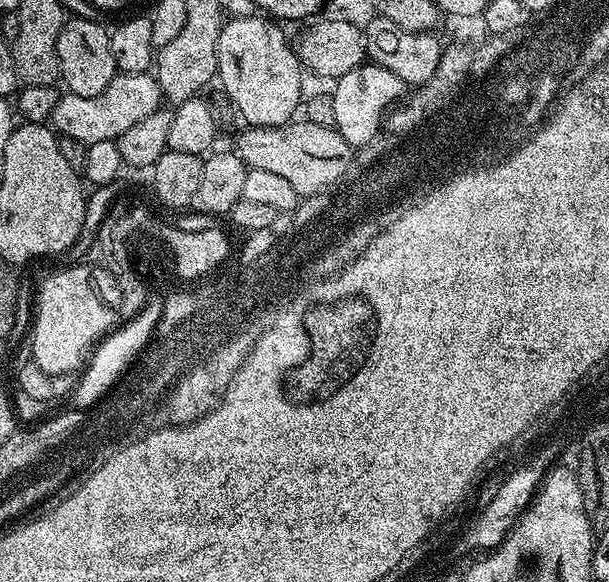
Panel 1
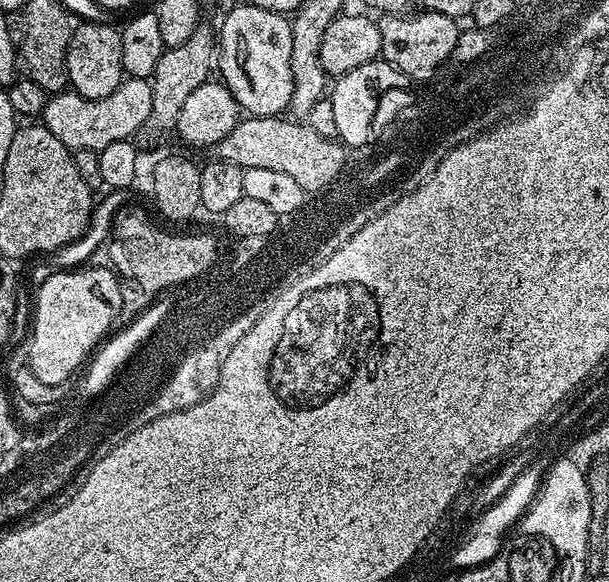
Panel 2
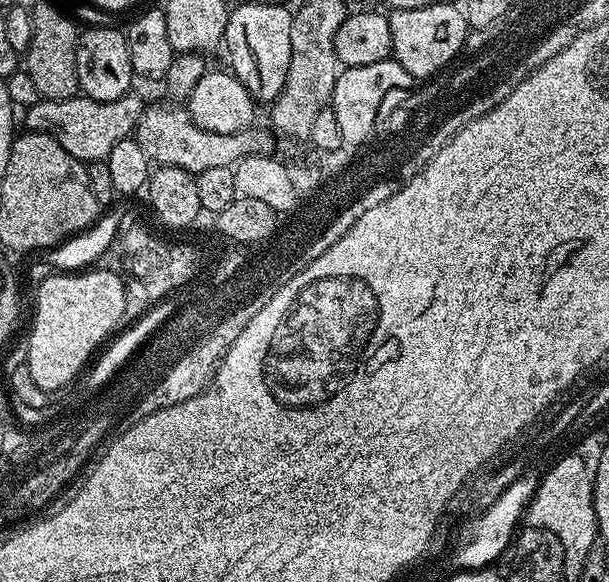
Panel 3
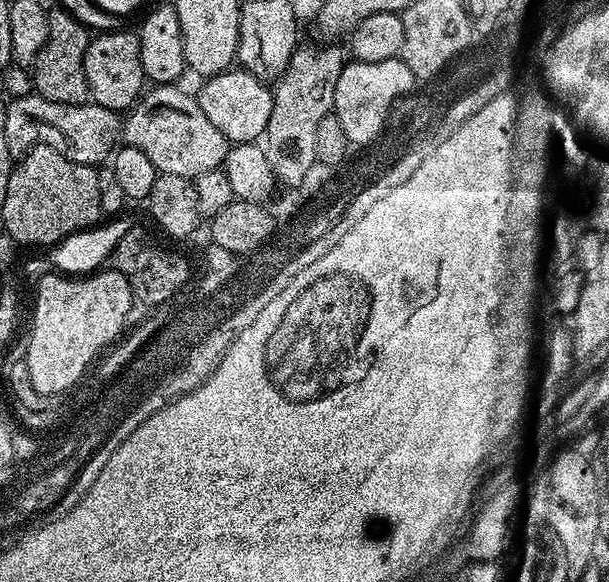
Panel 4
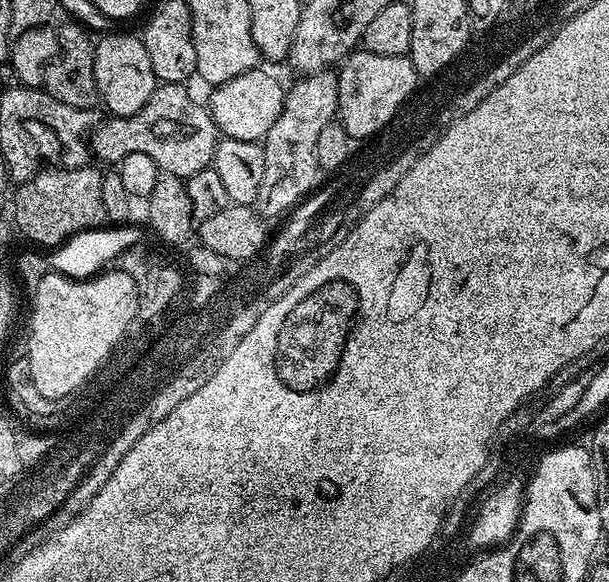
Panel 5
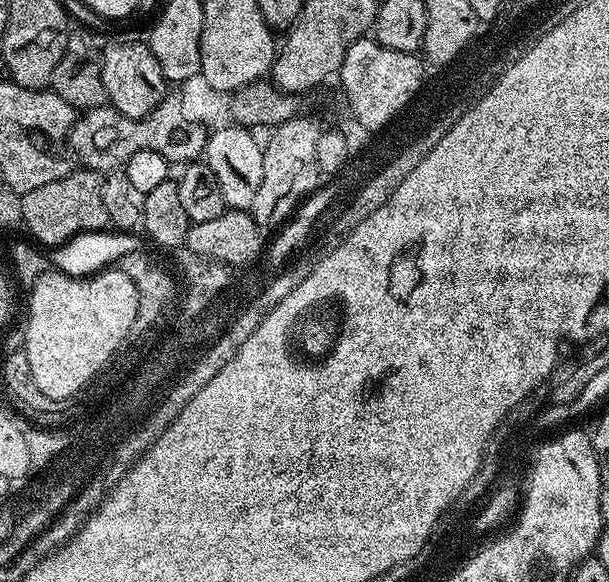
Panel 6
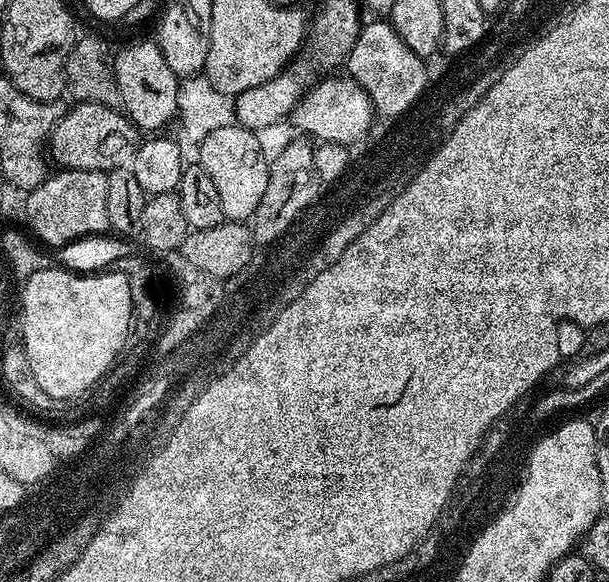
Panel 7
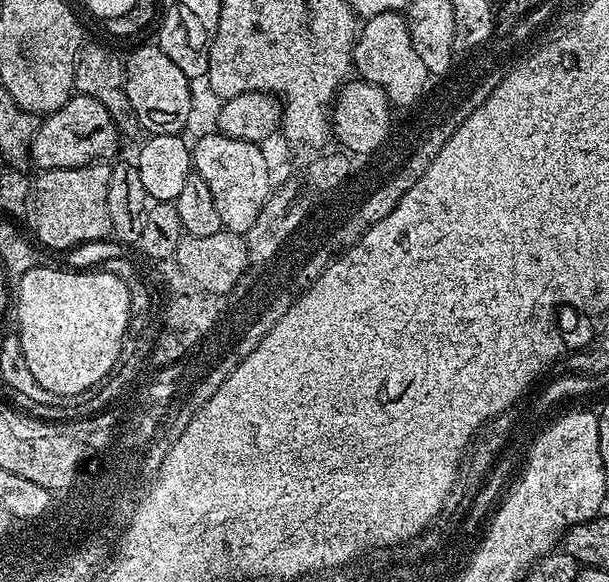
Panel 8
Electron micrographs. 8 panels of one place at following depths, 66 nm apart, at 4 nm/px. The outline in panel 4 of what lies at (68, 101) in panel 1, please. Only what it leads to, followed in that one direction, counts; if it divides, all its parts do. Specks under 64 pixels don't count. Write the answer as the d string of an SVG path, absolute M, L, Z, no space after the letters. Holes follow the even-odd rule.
M33 94L9 99L7 103L8 109L4 112L2 126L6 130L8 151L16 158L23 156L34 143L32 123L41 124L53 136L51 139L55 141L66 158L79 164L93 166L103 165L113 155L118 144L118 137L122 132L121 117L114 110L91 102L63 104L62 102L50 102L50 98L42 98Z

